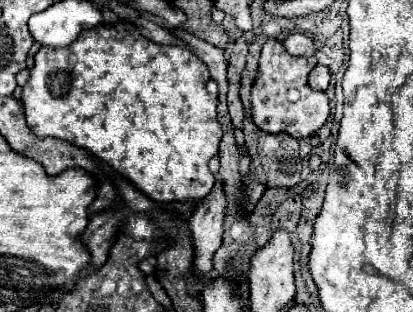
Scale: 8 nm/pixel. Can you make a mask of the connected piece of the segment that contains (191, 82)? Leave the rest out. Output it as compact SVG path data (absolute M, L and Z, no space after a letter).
M116 22L116 24L100 23L96 28L90 28L88 32L82 32L78 40L66 48L40 48L38 54L34 56L34 68L30 70L30 78L24 84L22 92L22 104L24 104L24 116L30 126L30 130L38 138L54 136L60 140L66 140L74 146L90 150L96 158L104 160L108 166L112 166L120 176L128 178L138 190L142 190L148 198L160 204L170 204L170 202L196 202L202 200L214 186L214 176L208 170L208 162L212 156L218 154L218 146L222 140L222 128L216 116L216 98L212 98L206 90L206 84L210 80L210 70L208 66L188 48L182 46L160 46L148 38L144 38L138 28L132 22Z

